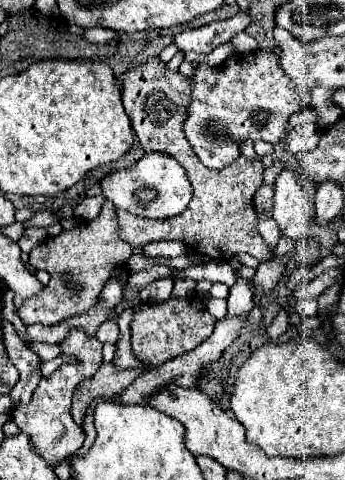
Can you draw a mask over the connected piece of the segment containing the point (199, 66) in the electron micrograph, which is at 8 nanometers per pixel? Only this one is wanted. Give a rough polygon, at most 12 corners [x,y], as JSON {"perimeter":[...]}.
{"perimeter":[[270,49],[192,63],[184,135],[224,169],[282,141],[300,93]]}

